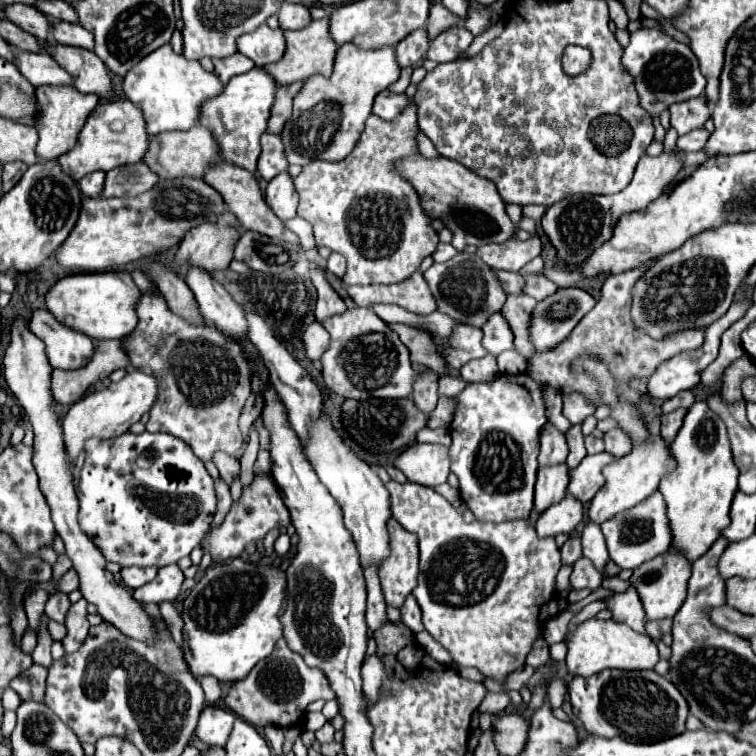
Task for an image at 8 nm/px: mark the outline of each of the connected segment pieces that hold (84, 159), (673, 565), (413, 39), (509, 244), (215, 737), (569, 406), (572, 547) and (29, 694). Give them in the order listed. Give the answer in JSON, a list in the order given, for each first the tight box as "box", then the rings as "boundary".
[{"box":[57,100,149,182],"boundary":[[[129,100],[109,102],[103,106],[97,106],[93,110],[93,114],[89,114],[89,118],[77,138],[77,146],[73,150],[69,150],[67,154],[59,156],[57,162],[61,162],[61,168],[75,182],[79,182],[85,174],[91,174],[95,170],[109,172],[123,164],[141,162],[147,146],[149,146],[149,140],[147,140],[145,120],[141,116],[141,110],[135,104],[131,104]]]},{"box":[629,552,691,620],"boundary":[[[675,552],[661,554],[657,558],[653,558],[653,560],[647,560],[639,568],[635,568],[635,572],[633,572],[629,582],[639,592],[639,598],[643,602],[643,606],[645,606],[647,620],[673,618],[677,614],[677,610],[681,608],[681,604],[685,600],[685,594],[687,594],[687,580],[689,580],[689,576],[691,576],[689,560],[685,560],[685,556],[675,554]]]},{"box":[395,30,429,68],"boundary":[[[415,30],[413,34],[409,34],[409,38],[403,38],[397,46],[395,46],[395,58],[397,64],[401,64],[403,68],[407,66],[415,66],[425,58],[425,50],[429,48],[429,38],[425,30]]]},{"box":[477,236,541,272],"boundary":[[[533,236],[525,242],[513,238],[503,244],[485,244],[485,246],[479,246],[477,254],[485,264],[493,266],[493,270],[519,272],[529,260],[541,254],[541,240]]]},{"box":[197,706,235,746],"boundary":[[[205,706],[197,724],[197,736],[207,742],[209,746],[225,746],[229,732],[233,728],[235,714],[231,710],[223,710],[219,706]]]},{"box":[563,394,595,422],"boundary":[[[567,394],[563,398],[563,414],[569,418],[569,422],[583,422],[587,416],[591,416],[595,410],[587,404],[587,400],[581,394]]]},{"box":[561,536,581,564],"boundary":[[[569,536],[561,548],[561,560],[563,564],[573,564],[577,558],[581,558],[581,542],[577,536]]]},{"box":[9,662,47,702],"boundary":[[[33,662],[33,666],[29,666],[29,670],[23,670],[17,678],[13,678],[9,686],[21,696],[21,700],[43,702],[45,678],[47,678],[47,668]]]}]

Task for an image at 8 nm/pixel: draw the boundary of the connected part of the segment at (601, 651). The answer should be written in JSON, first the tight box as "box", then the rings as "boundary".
{"box":[567,618,659,676],"boundary":[[[591,618],[577,626],[577,630],[567,640],[567,670],[571,676],[593,676],[605,668],[619,670],[653,670],[659,662],[657,644],[647,634],[637,634],[625,624],[613,620]]]}

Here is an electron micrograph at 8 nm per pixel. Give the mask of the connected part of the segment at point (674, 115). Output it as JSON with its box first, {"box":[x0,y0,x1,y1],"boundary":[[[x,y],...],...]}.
{"box":[669,94,709,134],"boundary":[[[705,94],[691,98],[689,102],[675,102],[673,106],[669,106],[671,112],[671,126],[677,130],[677,134],[687,134],[695,128],[701,128],[709,116],[709,104],[705,102]]]}

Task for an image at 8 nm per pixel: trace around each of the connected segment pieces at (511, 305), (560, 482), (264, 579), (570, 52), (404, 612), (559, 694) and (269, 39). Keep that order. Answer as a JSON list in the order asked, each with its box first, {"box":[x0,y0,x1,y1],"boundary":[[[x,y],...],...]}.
[{"box":[501,294,537,360],"boundary":[[[521,294],[521,296],[507,296],[507,302],[501,308],[503,316],[507,318],[515,334],[515,350],[527,360],[535,354],[533,344],[529,342],[529,314],[533,314],[533,306],[537,306],[537,302]]]},{"box":[535,464,569,514],"boundary":[[[567,464],[541,466],[537,472],[537,484],[535,484],[535,510],[541,514],[549,506],[557,504],[565,496],[567,484],[569,484]]]},{"box":[183,558,285,682],"boundary":[[[241,558],[213,564],[205,570],[203,578],[195,584],[191,594],[183,602],[183,634],[185,634],[185,662],[195,676],[215,676],[219,682],[237,682],[245,674],[251,672],[251,668],[267,658],[275,642],[281,638],[281,606],[285,598],[285,574],[277,568],[261,568],[259,574],[255,574],[255,564],[245,562]]]},{"box":[563,46,589,74],"boundary":[[[567,46],[563,52],[563,70],[567,74],[579,74],[589,68],[589,50],[581,46]]]},{"box":[401,594,425,632],"boundary":[[[409,594],[409,598],[405,598],[405,602],[401,606],[401,620],[413,632],[423,632],[425,630],[423,622],[421,622],[421,608],[417,606],[417,600],[413,598],[413,594]]]},{"box":[549,678,567,708],"boundary":[[[555,678],[551,684],[549,684],[549,704],[553,708],[559,708],[565,700],[565,680],[567,678]]]},{"box":[237,24,285,68],"boundary":[[[261,24],[255,32],[243,34],[237,40],[237,50],[251,58],[259,68],[277,62],[285,52],[283,30],[271,30],[267,24]]]}]

